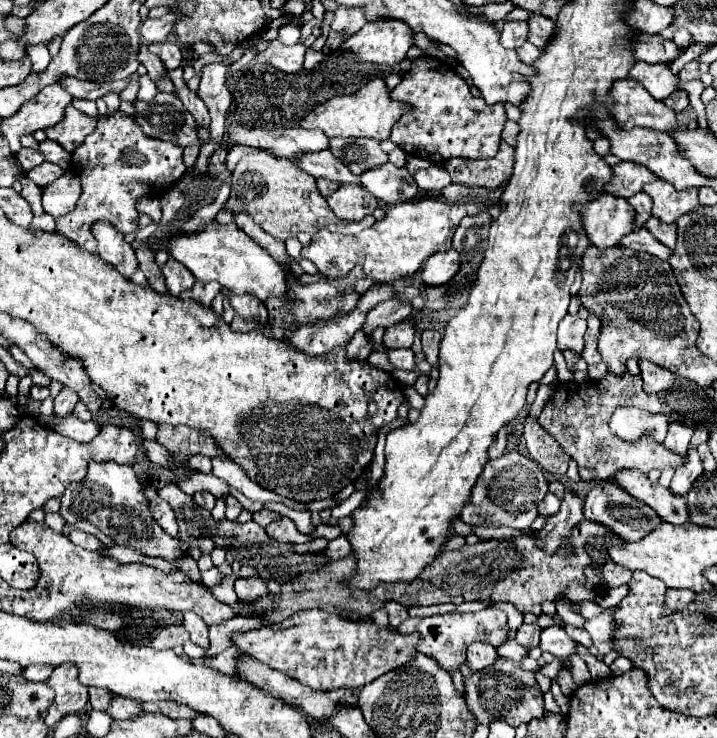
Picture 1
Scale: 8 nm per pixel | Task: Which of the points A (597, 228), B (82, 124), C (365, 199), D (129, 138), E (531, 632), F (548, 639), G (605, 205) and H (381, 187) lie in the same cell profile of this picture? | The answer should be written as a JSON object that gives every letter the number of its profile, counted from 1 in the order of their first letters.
{"A":1,"B":2,"C":3,"D":4,"E":5,"F":6,"G":1,"H":7}

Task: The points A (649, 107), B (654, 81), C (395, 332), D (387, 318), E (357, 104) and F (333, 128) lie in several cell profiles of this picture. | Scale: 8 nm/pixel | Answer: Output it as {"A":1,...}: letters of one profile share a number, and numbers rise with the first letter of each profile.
{"A":1,"B":2,"C":3,"D":4,"E":5,"F":5}

